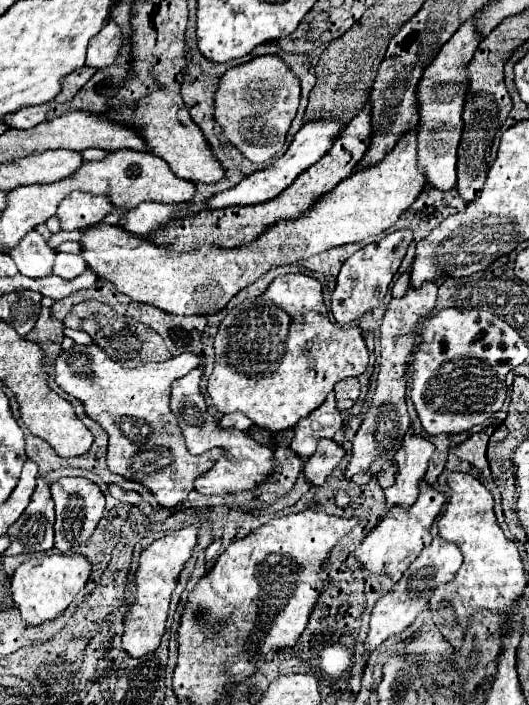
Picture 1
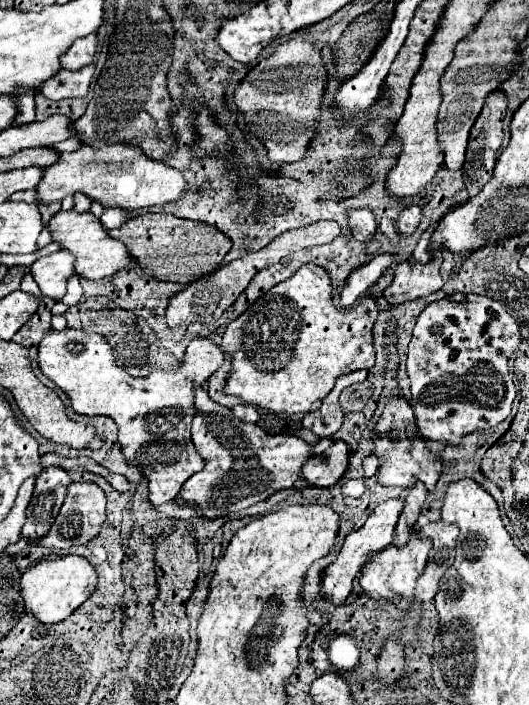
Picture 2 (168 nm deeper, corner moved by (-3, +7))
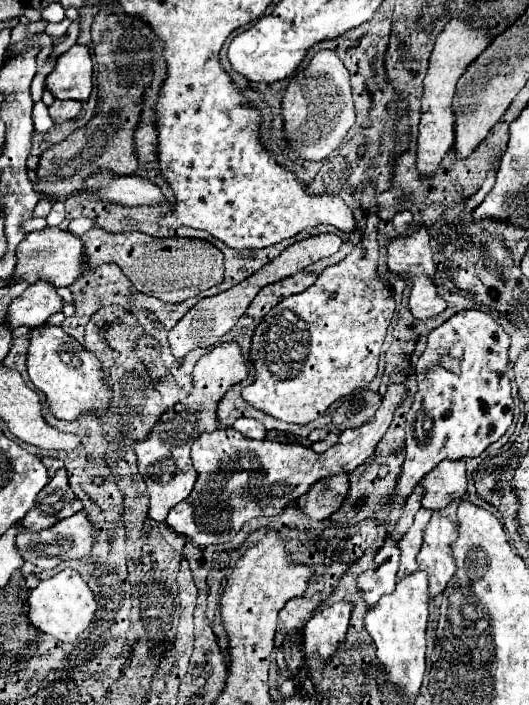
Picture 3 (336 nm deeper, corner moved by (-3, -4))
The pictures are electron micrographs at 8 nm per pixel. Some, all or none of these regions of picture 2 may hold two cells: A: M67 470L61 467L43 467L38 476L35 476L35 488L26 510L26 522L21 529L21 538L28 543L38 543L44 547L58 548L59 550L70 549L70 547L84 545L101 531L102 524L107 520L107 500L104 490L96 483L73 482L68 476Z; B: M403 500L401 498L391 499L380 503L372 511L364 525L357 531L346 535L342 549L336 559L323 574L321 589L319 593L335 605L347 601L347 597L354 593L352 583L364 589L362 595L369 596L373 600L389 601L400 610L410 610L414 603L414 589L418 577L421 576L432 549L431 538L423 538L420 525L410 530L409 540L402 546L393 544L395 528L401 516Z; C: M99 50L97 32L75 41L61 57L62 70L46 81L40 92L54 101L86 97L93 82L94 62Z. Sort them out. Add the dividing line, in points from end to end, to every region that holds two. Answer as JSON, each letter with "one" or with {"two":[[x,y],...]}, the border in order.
{"A":{"two":[[73,482],[66,489],[63,502],[48,532],[38,542]]},"B":{"two":[[392,543],[390,542],[368,556],[355,577],[356,582]]},"C":{"two":[[93,63],[90,62],[83,67],[72,70],[62,68]]}}

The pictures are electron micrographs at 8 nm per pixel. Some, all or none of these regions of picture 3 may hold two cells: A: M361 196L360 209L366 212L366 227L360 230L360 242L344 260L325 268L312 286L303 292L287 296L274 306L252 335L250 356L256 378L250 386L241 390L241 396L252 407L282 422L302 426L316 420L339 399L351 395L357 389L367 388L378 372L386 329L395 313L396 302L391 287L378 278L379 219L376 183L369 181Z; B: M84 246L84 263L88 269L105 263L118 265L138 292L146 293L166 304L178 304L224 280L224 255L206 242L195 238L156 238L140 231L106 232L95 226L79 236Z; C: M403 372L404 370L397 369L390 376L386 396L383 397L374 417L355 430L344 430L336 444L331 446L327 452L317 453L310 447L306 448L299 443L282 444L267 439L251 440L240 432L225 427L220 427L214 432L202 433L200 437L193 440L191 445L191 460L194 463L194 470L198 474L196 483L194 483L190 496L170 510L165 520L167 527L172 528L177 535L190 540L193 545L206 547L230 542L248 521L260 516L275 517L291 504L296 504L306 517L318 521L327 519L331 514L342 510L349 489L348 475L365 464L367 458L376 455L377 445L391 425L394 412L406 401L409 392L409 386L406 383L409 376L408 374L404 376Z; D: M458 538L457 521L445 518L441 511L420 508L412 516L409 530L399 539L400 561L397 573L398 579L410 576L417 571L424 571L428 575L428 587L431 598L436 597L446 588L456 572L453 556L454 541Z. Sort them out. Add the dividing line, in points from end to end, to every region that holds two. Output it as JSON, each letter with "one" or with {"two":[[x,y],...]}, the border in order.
{"A":"one","B":"one","C":{"two":[[347,475],[341,471],[333,476],[317,481],[296,503]]},"D":{"two":[[431,511],[429,522],[422,533],[420,549],[416,555],[419,570]]}}

